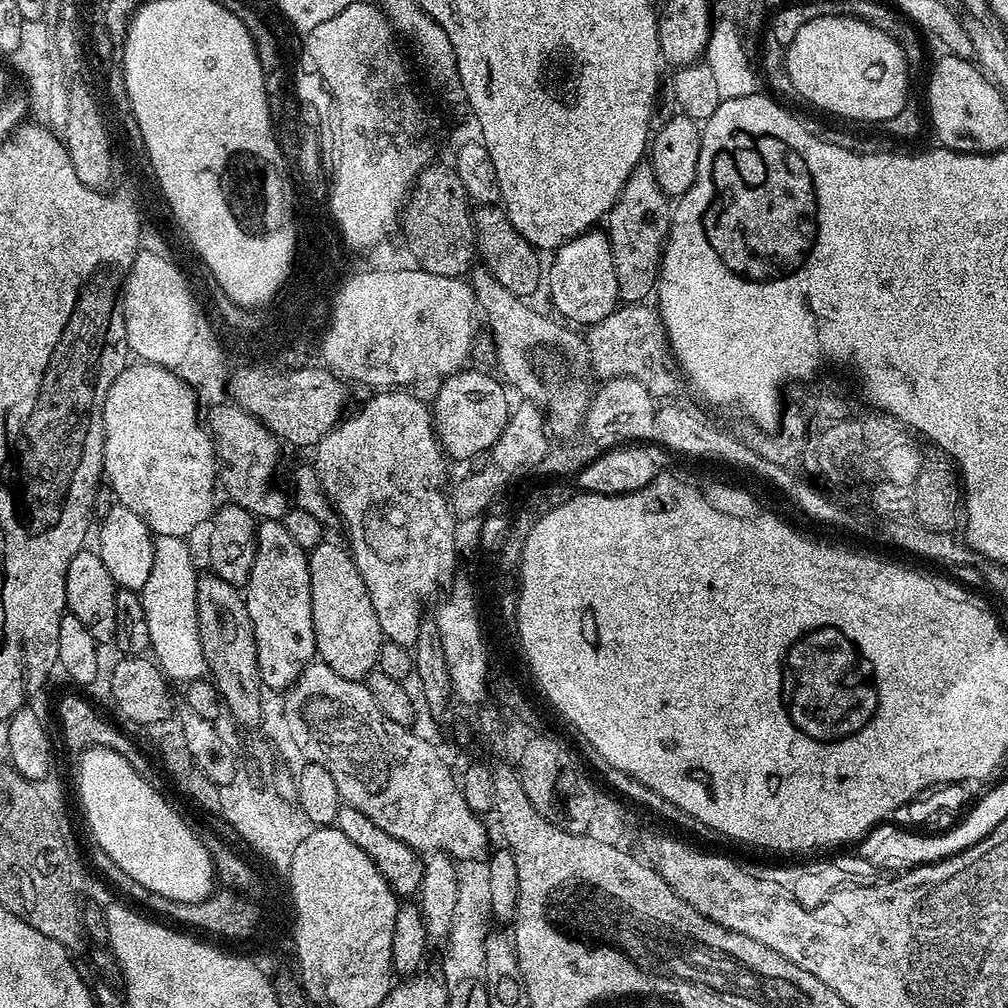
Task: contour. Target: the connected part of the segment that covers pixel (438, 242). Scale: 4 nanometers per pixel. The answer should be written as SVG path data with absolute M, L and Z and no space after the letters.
M429 163L427 168L420 172L422 182L416 182L420 194L412 198L412 224L420 224L420 240L412 240L406 245L406 252L413 256L415 267L430 274L443 276L467 277L478 260L476 246L476 221L474 208L470 203L466 190L462 186L462 178L458 178L455 167L444 164Z

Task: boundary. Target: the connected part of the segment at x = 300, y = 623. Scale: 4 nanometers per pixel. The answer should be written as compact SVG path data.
M260 520L256 530L256 553L254 566L250 566L247 584L243 585L242 595L250 622L254 626L254 642L258 650L258 674L265 689L280 688L287 690L295 683L308 664L316 656L314 638L314 618L310 598L310 566L308 552L290 538L286 526L280 520Z

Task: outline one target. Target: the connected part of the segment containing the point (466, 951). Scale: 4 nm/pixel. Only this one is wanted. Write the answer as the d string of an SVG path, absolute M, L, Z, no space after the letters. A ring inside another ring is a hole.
M487 860L466 861L457 867L458 902L452 915L452 930L448 934L446 947L448 953L444 956L445 985L451 986L463 980L474 980L483 977L486 957L486 940L490 933L490 866Z

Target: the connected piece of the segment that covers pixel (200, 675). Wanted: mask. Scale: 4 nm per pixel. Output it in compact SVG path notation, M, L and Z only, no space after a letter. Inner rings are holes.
M156 536L156 545L154 546L154 566L150 566L150 578L146 578L146 586L140 588L140 601L142 602L142 610L146 610L146 626L150 626L150 652L154 657L156 664L164 673L167 679L171 681L178 680L182 684L193 680L203 679L208 673L208 663L202 654L202 638L198 630L198 571L196 572L196 564L192 561L192 552L188 549L189 541L183 536Z

